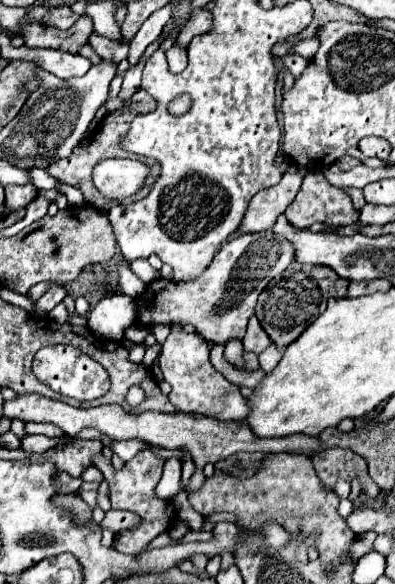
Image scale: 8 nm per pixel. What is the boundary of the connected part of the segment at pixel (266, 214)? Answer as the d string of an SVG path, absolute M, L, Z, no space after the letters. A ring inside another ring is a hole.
M290 164L286 174L282 176L280 184L276 184L274 188L268 188L266 192L258 192L250 200L238 232L248 234L248 232L270 230L274 226L274 220L280 214L284 214L288 204L298 194L302 178L304 178L304 170L296 168L294 164Z

